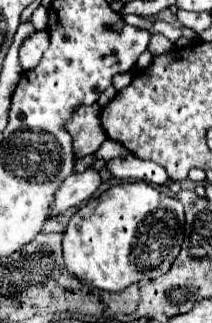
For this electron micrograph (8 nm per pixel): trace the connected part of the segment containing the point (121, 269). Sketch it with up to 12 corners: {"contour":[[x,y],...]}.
{"contour":[[145,181],[89,199],[63,233],[79,281],[121,291],[169,271],[179,199]]}

